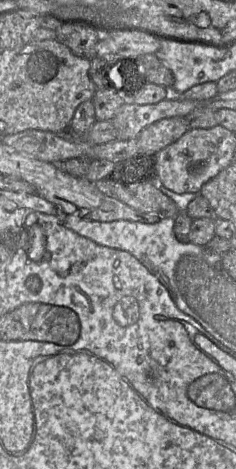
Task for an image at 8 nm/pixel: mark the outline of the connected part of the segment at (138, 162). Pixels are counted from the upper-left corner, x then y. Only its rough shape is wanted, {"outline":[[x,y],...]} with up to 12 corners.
{"outline":[[155,155],[115,164],[111,179],[136,184],[155,177]]}

